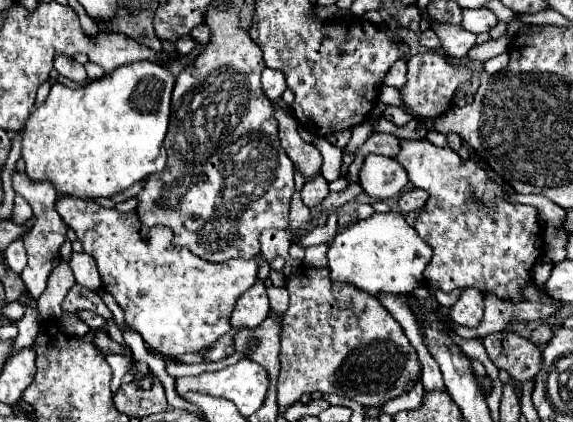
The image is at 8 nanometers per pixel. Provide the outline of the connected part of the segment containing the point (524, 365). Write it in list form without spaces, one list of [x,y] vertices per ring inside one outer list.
[[[512,332],[488,334],[484,338],[484,348],[490,360],[518,382],[534,380],[542,366],[542,354],[538,346]]]

